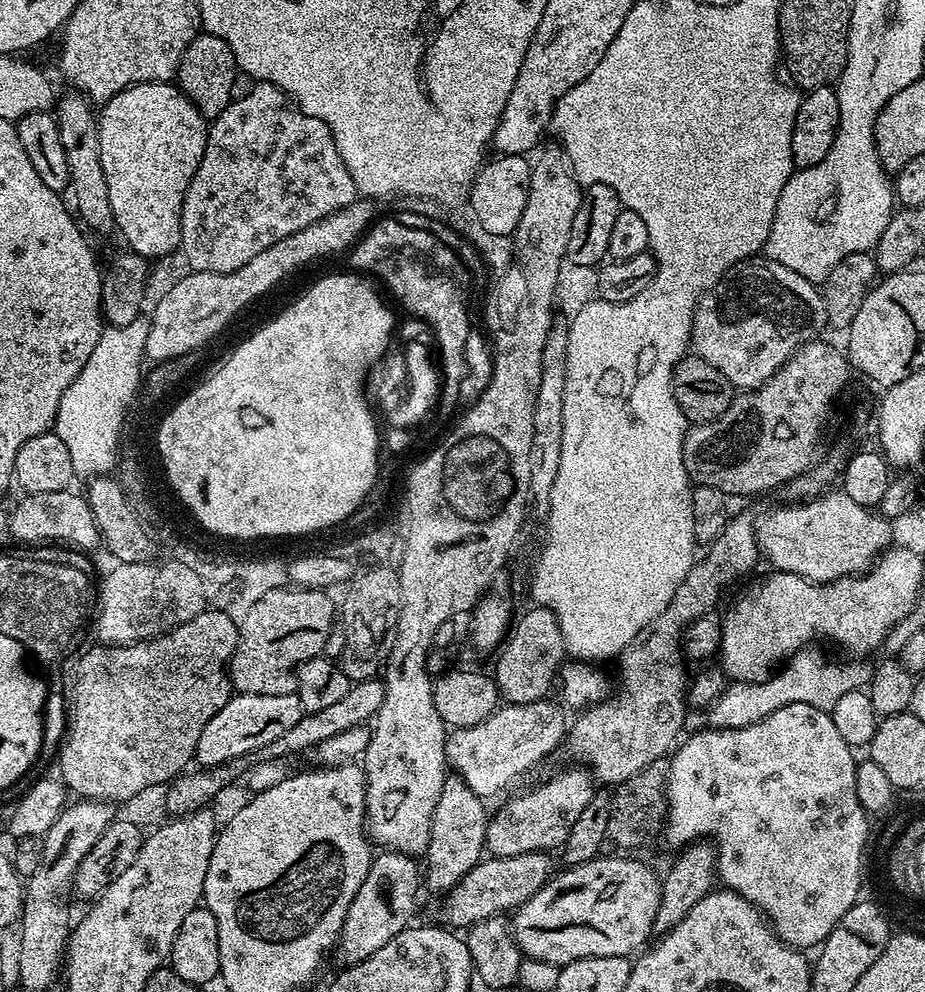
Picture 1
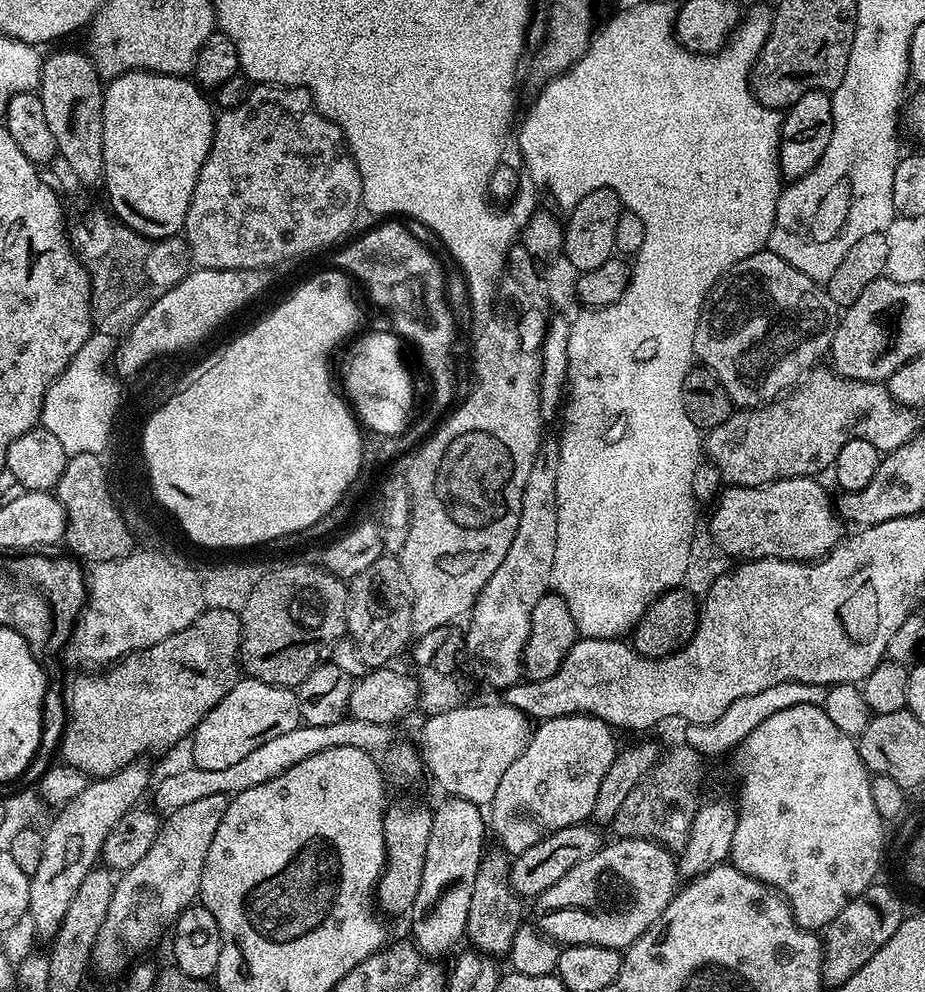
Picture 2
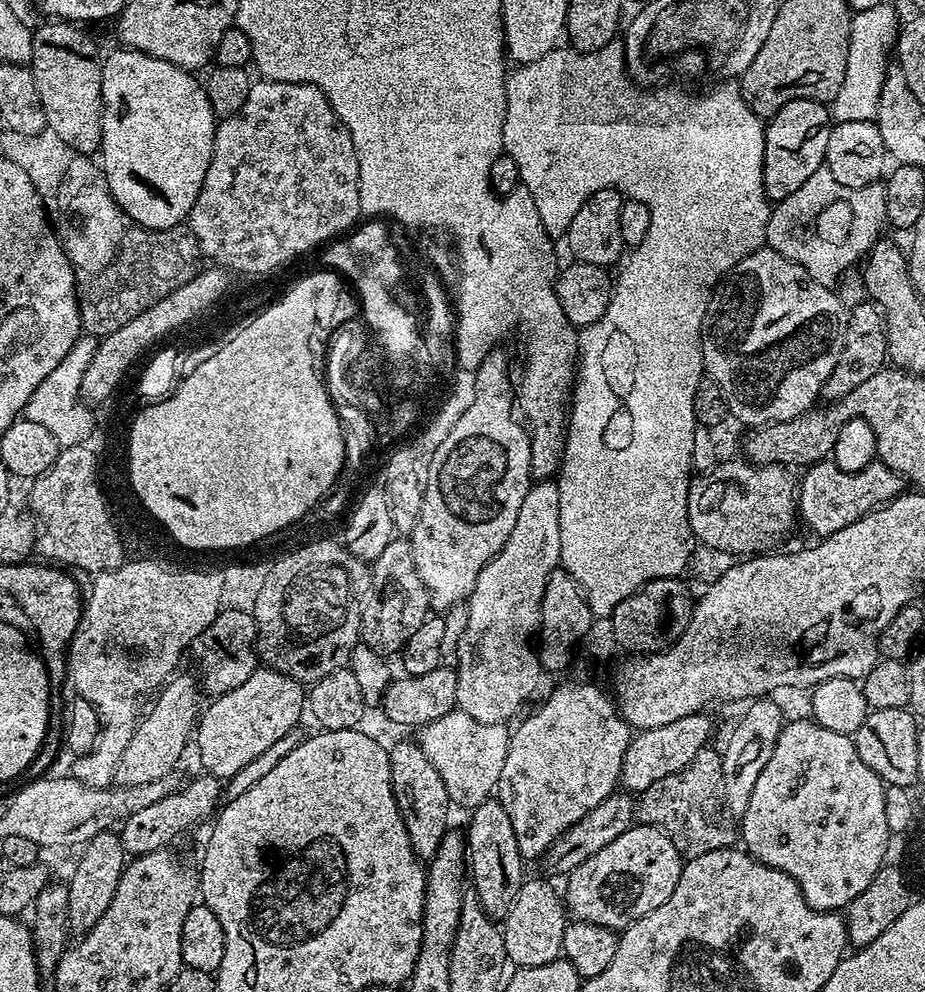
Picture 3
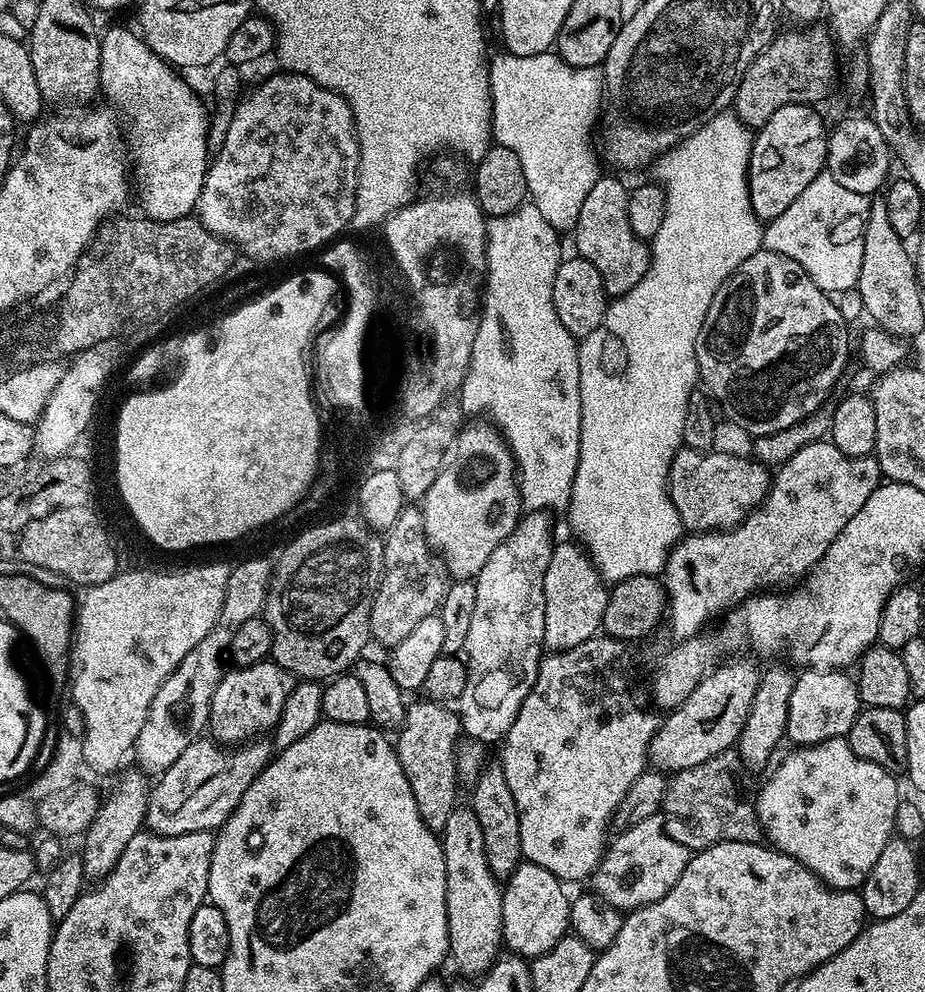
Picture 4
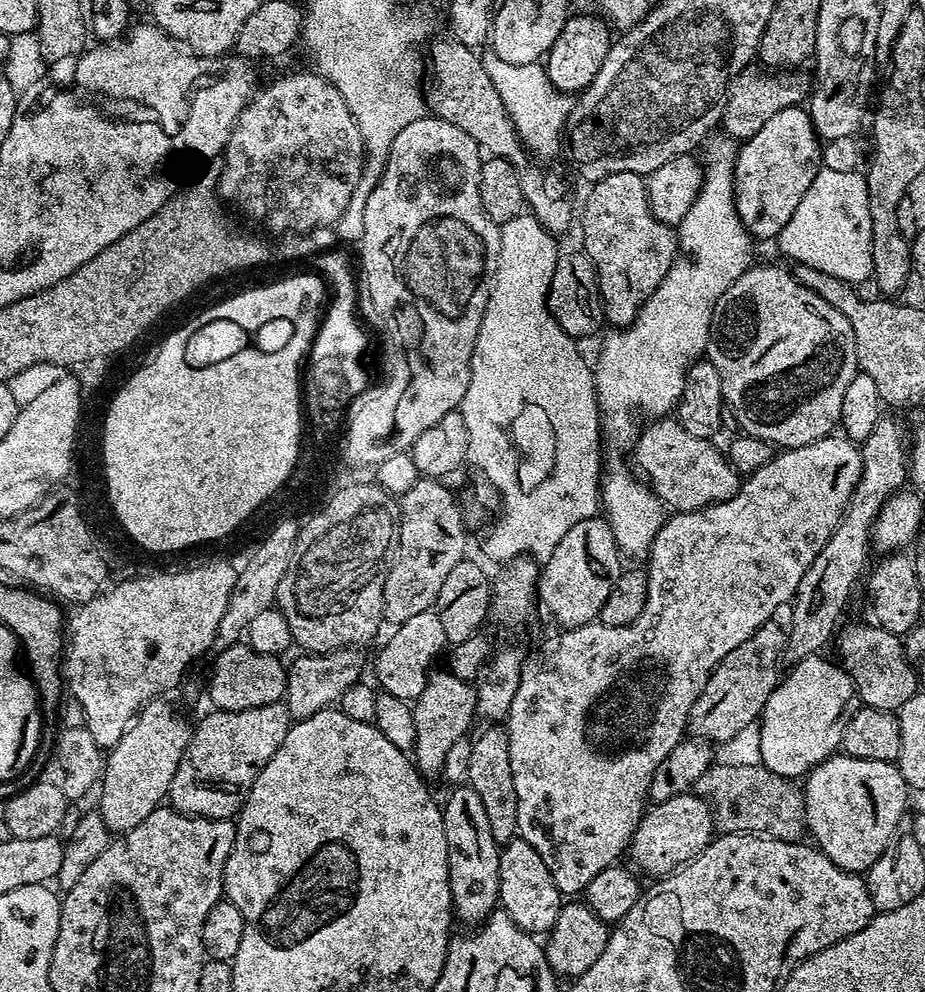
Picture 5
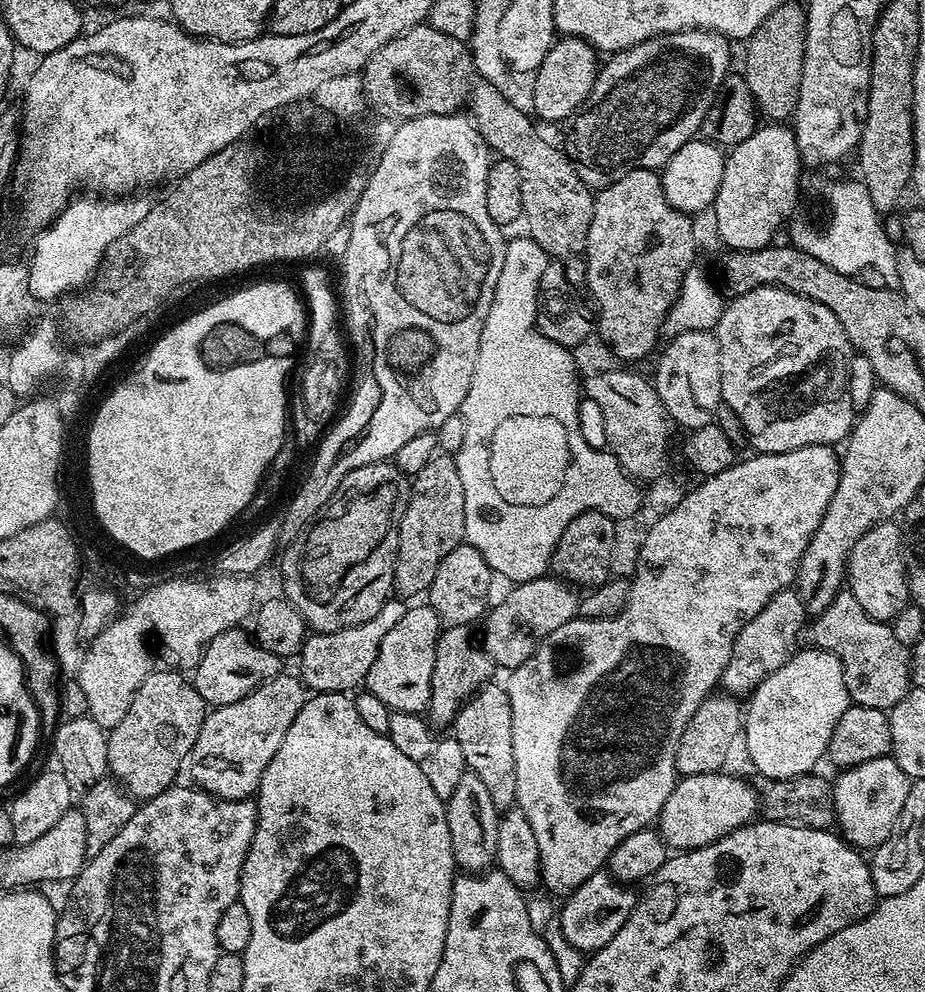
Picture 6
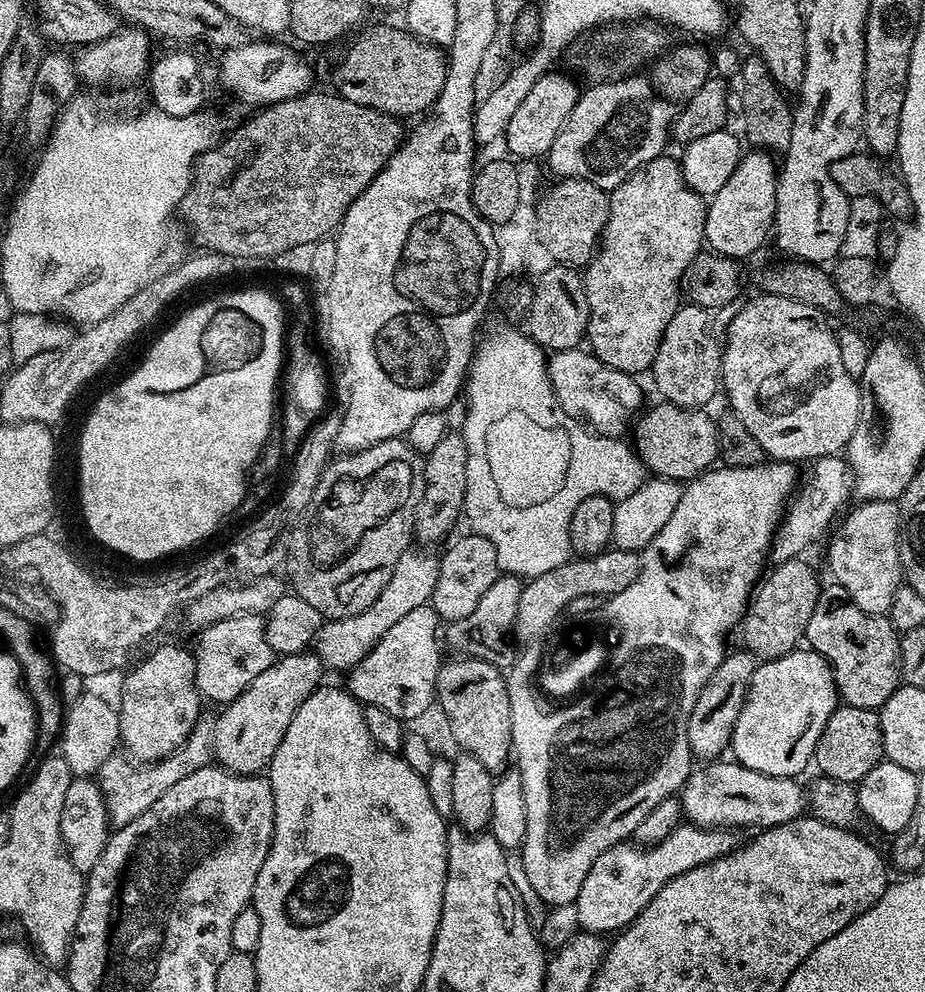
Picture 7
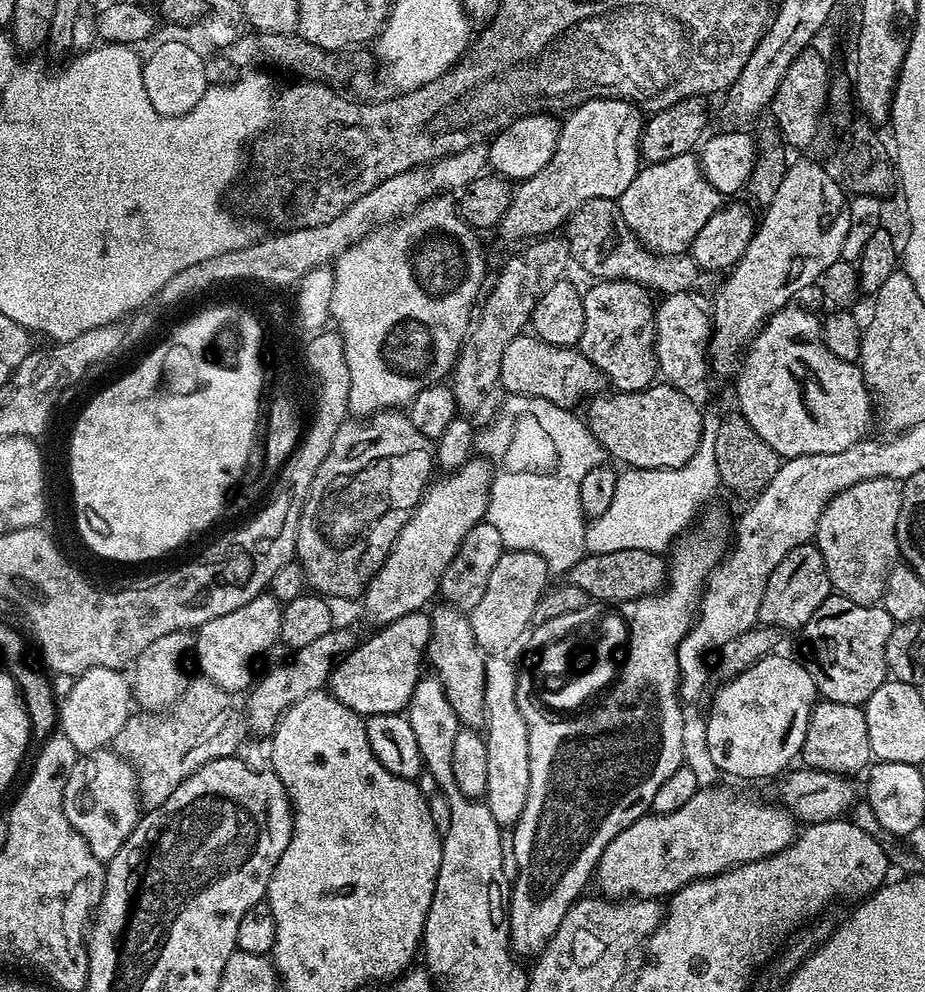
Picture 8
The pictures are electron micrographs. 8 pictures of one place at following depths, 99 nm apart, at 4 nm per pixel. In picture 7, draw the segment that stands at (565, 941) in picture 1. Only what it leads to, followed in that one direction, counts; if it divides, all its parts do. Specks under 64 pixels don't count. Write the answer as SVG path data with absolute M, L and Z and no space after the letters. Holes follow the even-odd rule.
M720 758L703 766L693 767L688 781L679 792L682 816L689 824L700 828L763 830L801 819L806 812L806 788L799 779L790 776L758 774L737 764L735 759Z

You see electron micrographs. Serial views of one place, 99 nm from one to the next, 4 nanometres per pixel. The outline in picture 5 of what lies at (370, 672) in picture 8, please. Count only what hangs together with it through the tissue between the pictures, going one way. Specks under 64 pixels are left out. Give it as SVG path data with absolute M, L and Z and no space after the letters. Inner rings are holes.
M435 610L414 614L414 618L406 618L406 622L395 625L393 632L396 633L381 646L380 653L376 656L377 681L375 680L375 683L396 698L414 702L418 694L422 694L429 672L433 671L432 659L440 651L441 653L445 651L446 641L442 634L442 618Z

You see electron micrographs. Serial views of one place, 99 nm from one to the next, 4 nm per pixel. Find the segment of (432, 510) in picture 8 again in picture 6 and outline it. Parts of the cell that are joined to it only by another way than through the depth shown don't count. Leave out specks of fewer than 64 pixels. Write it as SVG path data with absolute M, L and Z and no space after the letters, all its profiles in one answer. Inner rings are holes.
M389 598L382 606L382 610L378 610L378 614L370 618L370 622L333 632L309 635L298 653L298 675L304 681L305 689L313 693L351 693L359 689L368 679L368 671L370 666L374 666L374 658L378 658L378 646L382 646L382 638L386 638L386 634L390 634L390 630L394 630L394 626L402 622L405 611L406 604L403 599Z

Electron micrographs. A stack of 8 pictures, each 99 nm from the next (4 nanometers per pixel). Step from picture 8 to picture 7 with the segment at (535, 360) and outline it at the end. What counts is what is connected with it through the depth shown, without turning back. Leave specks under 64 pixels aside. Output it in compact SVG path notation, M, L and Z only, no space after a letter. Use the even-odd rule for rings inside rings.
M581 347L553 353L548 361L552 389L568 416L582 418L585 415L591 431L602 436L620 438L627 428L629 431L644 400L644 392L636 381L639 379L633 373L614 370L614 366L606 366L606 362Z

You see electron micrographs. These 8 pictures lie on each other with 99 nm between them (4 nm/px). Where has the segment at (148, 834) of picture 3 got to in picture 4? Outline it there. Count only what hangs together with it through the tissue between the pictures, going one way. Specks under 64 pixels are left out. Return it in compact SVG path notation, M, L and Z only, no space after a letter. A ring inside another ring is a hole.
M197 738L182 750L178 762L159 773L157 782L148 794L146 818L147 831L159 836L190 834L191 832L215 833L228 821L230 814L242 802L242 794L250 790L250 782L267 766L274 755L274 748L264 738L253 738L231 748L221 746L215 739Z

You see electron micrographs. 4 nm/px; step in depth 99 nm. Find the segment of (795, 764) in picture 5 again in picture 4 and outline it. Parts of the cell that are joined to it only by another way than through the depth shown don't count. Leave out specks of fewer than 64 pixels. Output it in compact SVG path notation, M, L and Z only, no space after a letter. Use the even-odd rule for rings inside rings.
M808 668L797 675L796 685L790 694L790 702L788 703L788 730L786 733L787 739L793 740L793 745L821 744L827 740L839 740L847 737L848 731L854 726L856 717L862 711L860 690L856 686L855 679L848 675L849 673L844 670L826 668Z

